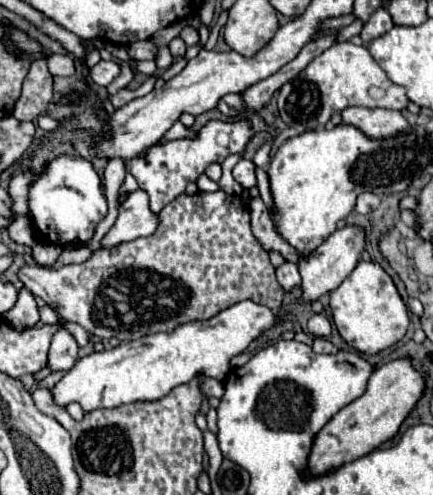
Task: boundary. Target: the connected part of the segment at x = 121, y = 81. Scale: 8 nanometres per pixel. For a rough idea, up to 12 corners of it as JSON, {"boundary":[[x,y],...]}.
{"boundary":[[122,65],[122,73],[108,85],[110,95],[132,81],[132,69]]}

